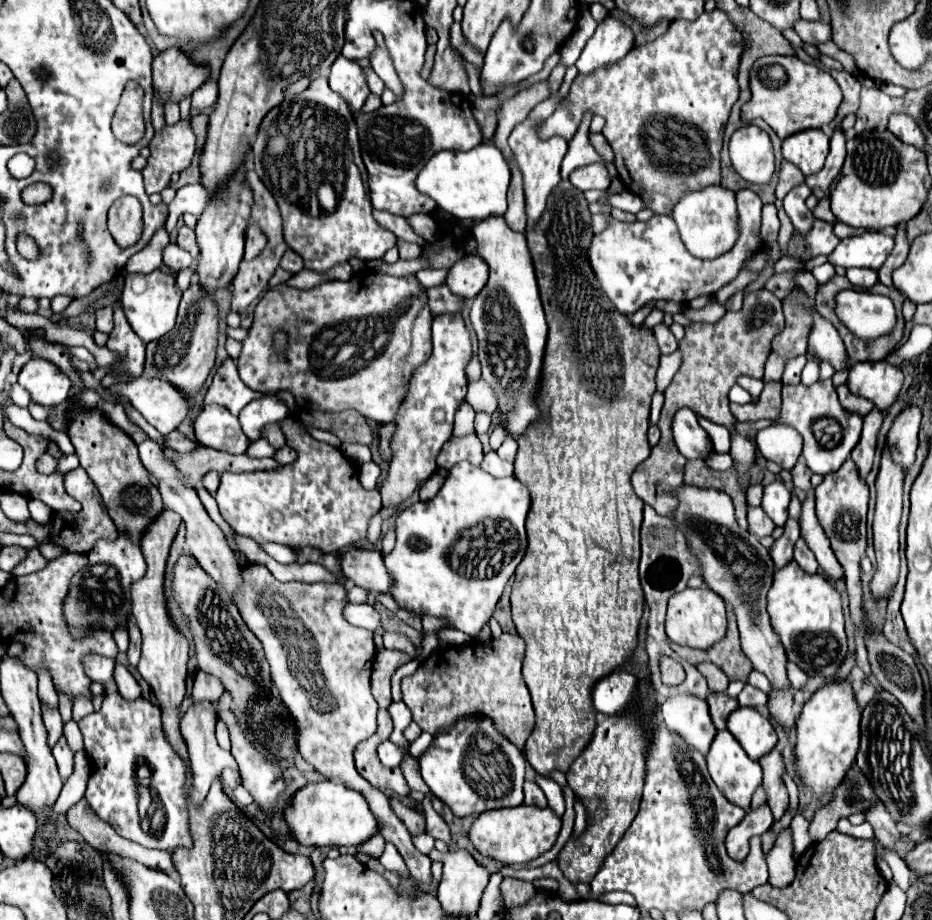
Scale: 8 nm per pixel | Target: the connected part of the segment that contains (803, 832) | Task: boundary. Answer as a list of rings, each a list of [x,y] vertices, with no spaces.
[[[796,813],[790,829],[792,829],[792,837],[794,837],[794,851],[798,855],[802,855],[804,849],[808,849],[808,845],[812,843],[812,839],[808,835],[808,821],[800,813]]]

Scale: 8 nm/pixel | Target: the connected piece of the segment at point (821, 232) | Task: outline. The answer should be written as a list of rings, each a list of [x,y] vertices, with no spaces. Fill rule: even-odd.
[[[814,219],[812,229],[806,235],[800,235],[798,231],[794,231],[794,235],[788,243],[786,257],[806,261],[806,259],[812,259],[818,255],[830,255],[838,243],[840,243],[840,239],[834,233],[834,225]]]

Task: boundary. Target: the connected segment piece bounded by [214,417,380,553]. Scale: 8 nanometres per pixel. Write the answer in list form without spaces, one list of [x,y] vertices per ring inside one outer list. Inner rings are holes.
[[[286,417],[280,423],[280,429],[286,437],[286,443],[298,453],[296,461],[268,471],[250,471],[250,473],[222,473],[220,487],[214,495],[220,515],[224,521],[240,535],[252,537],[256,543],[276,541],[292,549],[298,547],[316,547],[322,553],[338,553],[346,545],[352,545],[360,539],[366,539],[368,521],[380,509],[378,489],[364,489],[358,479],[358,465],[352,463],[340,449],[316,441],[302,423],[292,417]]]

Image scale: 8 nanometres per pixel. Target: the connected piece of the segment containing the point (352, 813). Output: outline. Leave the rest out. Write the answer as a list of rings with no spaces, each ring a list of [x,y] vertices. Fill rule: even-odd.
[[[320,781],[316,785],[302,787],[292,797],[290,805],[286,805],[284,819],[294,839],[304,847],[360,845],[378,831],[366,799],[358,791],[346,789],[342,783],[334,781]]]

